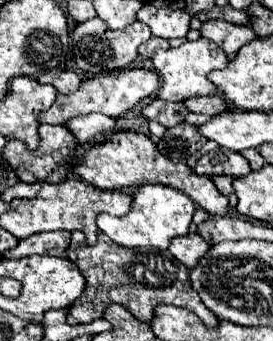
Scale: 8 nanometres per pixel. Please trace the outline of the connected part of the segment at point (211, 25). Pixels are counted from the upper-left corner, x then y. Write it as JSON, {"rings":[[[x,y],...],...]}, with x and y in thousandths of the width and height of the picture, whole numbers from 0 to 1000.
{"rings":[[[751,62],[729,85],[736,109],[795,126],[832,167],[861,167],[861,155],[912,120],[927,120],[941,103],[919,97],[919,85],[897,85],[883,73],[853,73],[832,62]]]}

